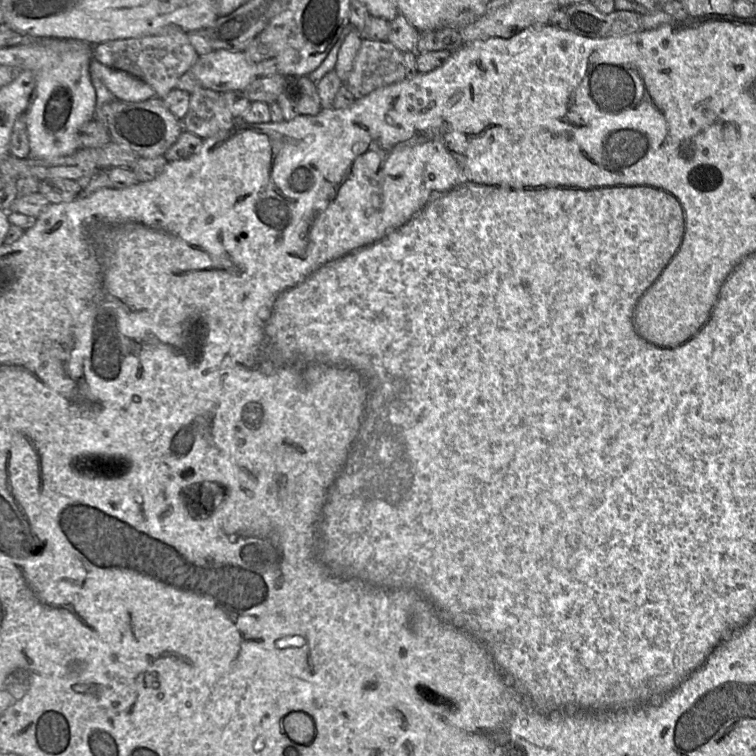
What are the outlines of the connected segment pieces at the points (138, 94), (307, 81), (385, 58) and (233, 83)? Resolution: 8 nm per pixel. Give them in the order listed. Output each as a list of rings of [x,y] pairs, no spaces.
[[[96,58],[90,62],[91,77],[101,79],[116,99],[125,102],[142,102],[156,95],[154,89],[141,79],[122,70],[102,64]]]
[[[308,75],[286,76],[277,104],[286,121],[300,115],[317,115],[322,110],[317,84]]]
[[[362,39],[352,70],[343,85],[348,88],[355,99],[359,99],[378,88],[403,81],[405,78],[404,53],[402,51],[387,40]]]
[[[225,49],[213,50],[200,55],[189,72],[201,83],[201,87],[224,93],[241,90],[250,85],[257,77],[256,64],[250,62],[243,51],[233,52]]]

